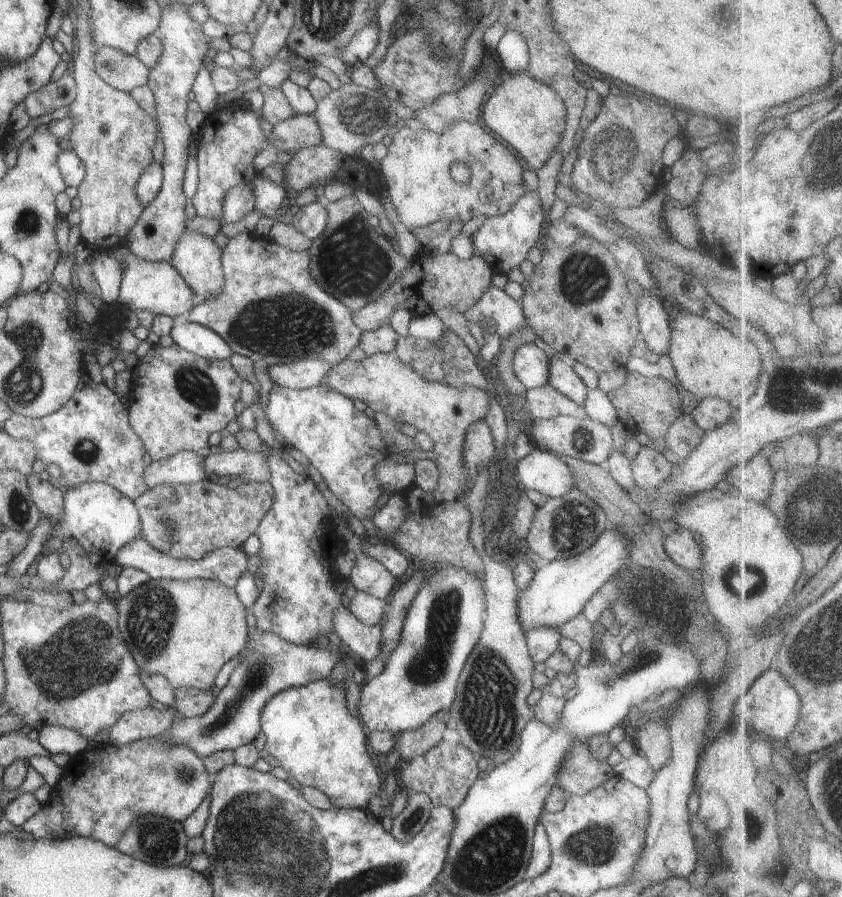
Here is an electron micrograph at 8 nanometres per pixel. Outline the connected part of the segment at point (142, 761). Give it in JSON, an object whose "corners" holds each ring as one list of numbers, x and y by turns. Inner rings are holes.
{"corners":[[143,738,117,747,101,743,71,757,63,767,60,780,52,787,50,800,29,818,21,827,27,836,34,838,62,839,78,835,100,841,109,847,115,847,122,834,131,827,131,823,141,816,164,817,177,823,183,823,197,808,208,799,213,785,213,776,206,770,204,758,185,744,168,745,166,739]]}

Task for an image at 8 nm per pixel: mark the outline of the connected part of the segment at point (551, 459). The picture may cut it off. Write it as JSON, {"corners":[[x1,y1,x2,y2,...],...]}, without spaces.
{"corners":[[536,446,518,460,517,467,516,480,522,491,536,490,553,499,576,488,571,468,558,455]]}

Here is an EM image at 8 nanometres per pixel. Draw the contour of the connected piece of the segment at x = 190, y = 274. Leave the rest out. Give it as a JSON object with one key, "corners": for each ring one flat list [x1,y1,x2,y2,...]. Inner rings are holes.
{"corners":[[184,231,169,262,193,290,197,303,218,296,225,283,221,248,214,239]]}

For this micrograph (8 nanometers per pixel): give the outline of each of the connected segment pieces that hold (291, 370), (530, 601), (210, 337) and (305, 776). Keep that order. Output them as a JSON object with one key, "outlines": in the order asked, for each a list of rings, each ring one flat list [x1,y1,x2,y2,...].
{"outlines":[[[314,358,270,365,266,369,274,385,287,389,307,389,320,385,330,367,326,361]],[[612,528,603,532,590,548,579,555,540,564,530,584,517,598,517,615,523,632,540,627,559,629,565,622,582,613,592,595,618,569,628,564,627,540]],[[187,319,175,320,169,334,180,348,208,360,226,360,234,354,219,334]],[[329,679,287,688,266,701,261,712,261,730,267,738,265,748,289,772,290,780,298,787,321,790,334,807,366,809,370,797,378,795,382,789,382,782,368,754,367,732,360,718,352,716,347,709,345,694,344,684,332,683]]]}

